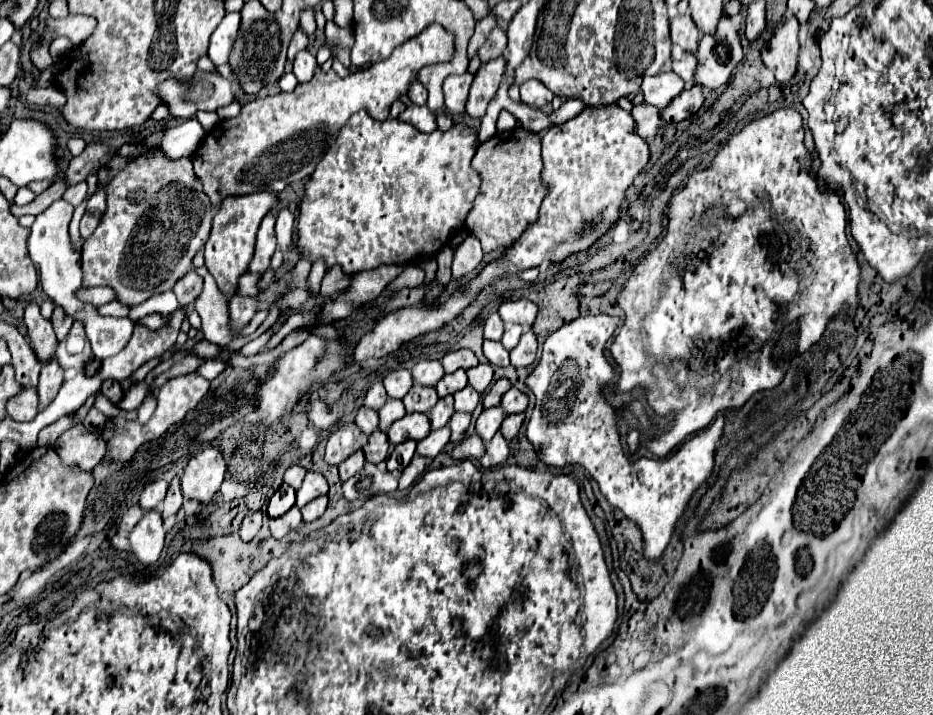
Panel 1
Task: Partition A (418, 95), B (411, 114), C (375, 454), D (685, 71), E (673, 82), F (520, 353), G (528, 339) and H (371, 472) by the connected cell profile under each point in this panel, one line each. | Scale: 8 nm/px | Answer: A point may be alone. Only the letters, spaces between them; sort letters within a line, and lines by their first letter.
A
B
C
D
E
F G
H

